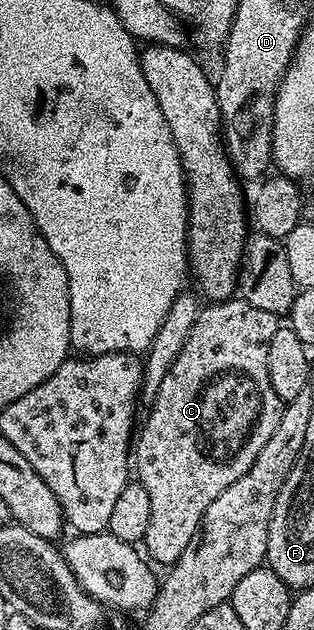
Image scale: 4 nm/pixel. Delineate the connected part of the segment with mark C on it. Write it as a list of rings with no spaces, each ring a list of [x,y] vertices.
[[[228,298],[208,303],[200,311],[197,322],[193,322],[193,330],[189,330],[189,338],[185,338],[185,346],[181,346],[181,354],[177,354],[169,374],[165,374],[165,379],[150,403],[152,404],[151,414],[144,426],[142,423],[138,429],[137,439],[133,444],[133,472],[134,475],[135,472],[139,475],[136,476],[138,483],[143,484],[149,493],[149,530],[145,530],[141,544],[143,548],[147,547],[146,555],[156,565],[170,566],[177,563],[181,554],[185,554],[185,546],[189,546],[193,534],[199,529],[199,521],[203,519],[209,502],[213,502],[213,498],[217,498],[217,494],[221,494],[225,486],[233,486],[237,478],[245,475],[249,466],[253,466],[257,454],[261,454],[261,446],[265,446],[273,430],[277,430],[277,422],[281,422],[285,402],[277,398],[277,390],[273,390],[273,382],[269,382],[269,338],[273,338],[273,334],[279,327],[281,327],[280,321],[273,314],[269,314],[269,310],[257,310],[257,306],[249,306],[249,302],[244,300]]]

